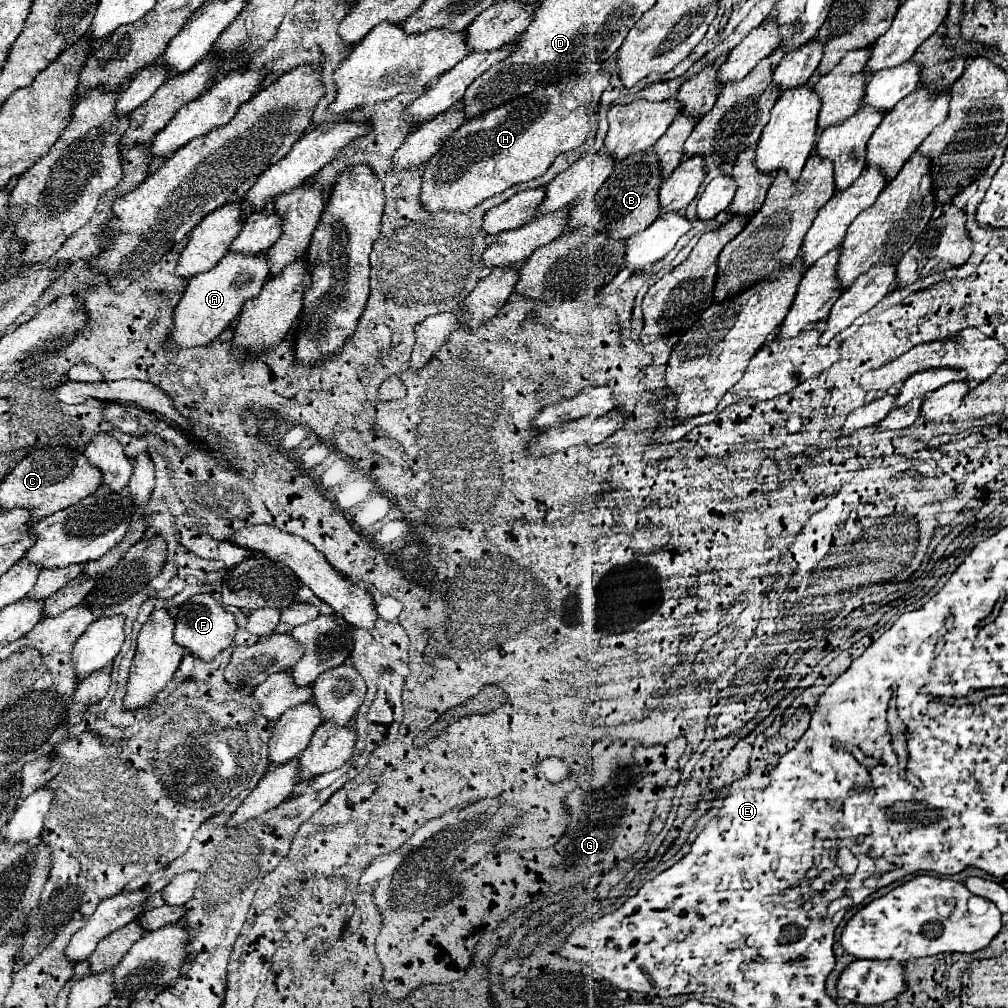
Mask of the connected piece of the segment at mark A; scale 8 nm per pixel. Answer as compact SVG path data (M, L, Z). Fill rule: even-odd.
M228 251L216 267L210 271L198 273L196 277L188 279L188 287L182 295L182 301L178 303L174 311L174 327L172 327L172 343L178 347L194 347L194 345L208 345L212 339L216 339L226 327L232 325L232 321L242 311L244 303L258 295L258 289L262 289L262 283L268 277L268 263L264 251L260 253L236 253Z

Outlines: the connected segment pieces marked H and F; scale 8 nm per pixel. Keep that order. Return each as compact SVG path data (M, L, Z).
M598 69L596 73L576 73L576 77L560 83L548 83L548 87L538 87L536 91L516 97L500 107L494 107L486 113L480 113L474 119L468 119L454 135L444 141L440 151L426 163L422 175L422 205L436 213L440 209L452 211L468 211L480 201L500 195L508 187L530 181L546 173L546 169L554 163L554 159L570 149L580 147L594 135L594 117L600 95L610 85L610 71Z
M200 593L190 597L176 613L176 631L174 639L178 645L186 647L192 655L198 655L202 661L212 661L220 651L224 651L228 645L232 645L236 635L236 619L232 613L224 609L212 595Z

